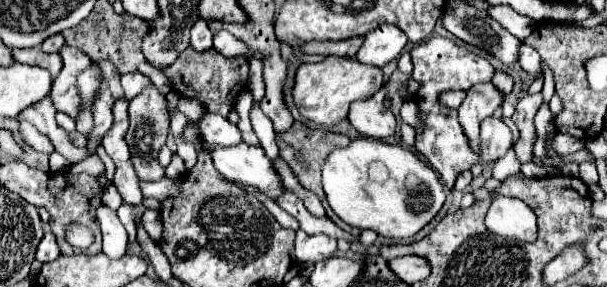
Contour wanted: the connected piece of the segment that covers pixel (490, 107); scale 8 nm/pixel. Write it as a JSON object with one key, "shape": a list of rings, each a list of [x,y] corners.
{"shape":[[[491,81],[473,85],[467,91],[467,97],[459,107],[459,123],[463,125],[463,131],[467,133],[475,153],[479,153],[479,123],[493,115],[495,109],[501,107],[503,99],[505,93],[499,91]]]}

